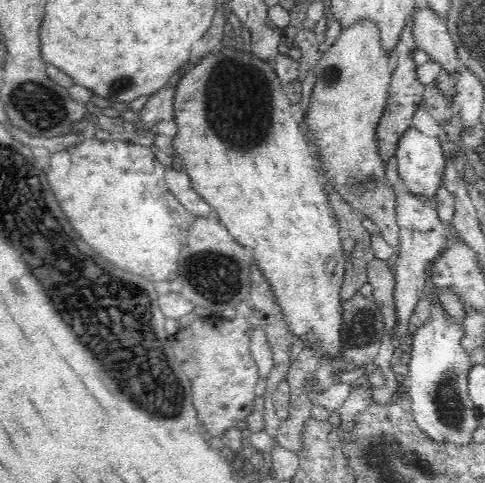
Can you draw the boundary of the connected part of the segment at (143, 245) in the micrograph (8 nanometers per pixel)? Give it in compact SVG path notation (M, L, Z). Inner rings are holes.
M93 137L55 152L51 157L50 167L46 171L48 181L78 235L120 269L142 275L155 283L171 280L174 277L172 273L178 272L181 249L187 243L188 228L196 217L188 214L170 192L165 180L167 170L156 159L152 149L125 140L104 141Z

